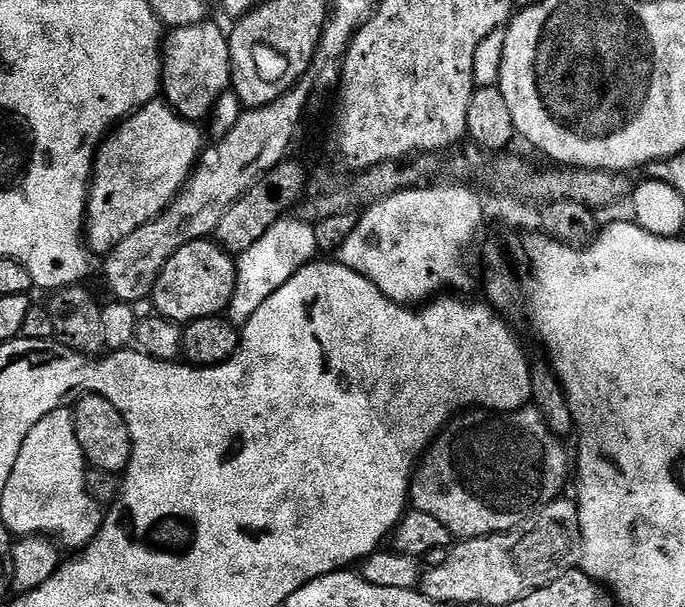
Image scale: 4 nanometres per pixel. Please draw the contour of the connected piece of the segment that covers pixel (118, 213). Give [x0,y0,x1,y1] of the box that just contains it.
[86,98,206,254]

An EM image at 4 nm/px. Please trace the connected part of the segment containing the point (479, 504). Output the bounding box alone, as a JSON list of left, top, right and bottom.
[410,406,570,541]

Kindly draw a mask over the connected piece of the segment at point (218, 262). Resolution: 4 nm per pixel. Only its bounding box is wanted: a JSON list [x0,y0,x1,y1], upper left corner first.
[150,239,236,326]

